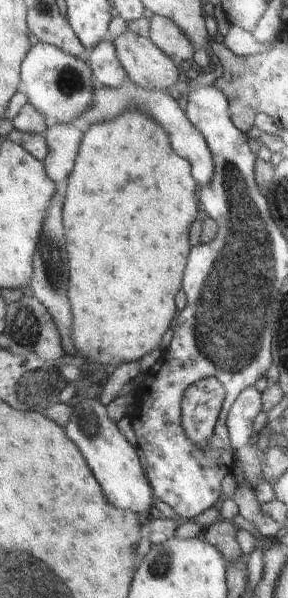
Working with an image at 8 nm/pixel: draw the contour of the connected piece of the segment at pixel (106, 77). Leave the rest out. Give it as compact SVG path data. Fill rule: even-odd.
M103 39L96 44L87 57L87 64L93 71L94 81L99 86L116 88L127 80L126 70L118 60L114 42Z

